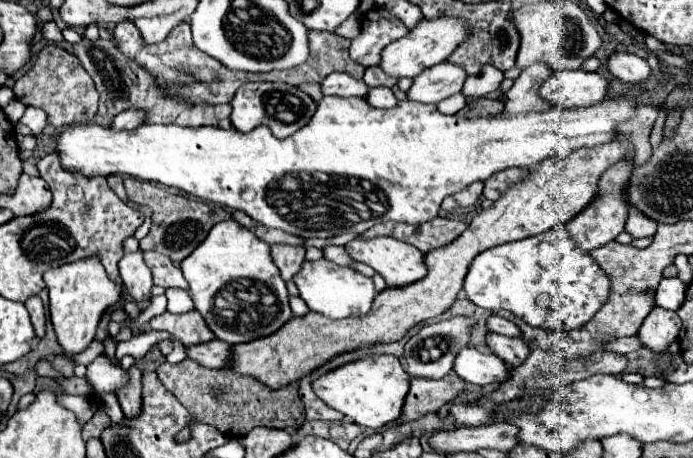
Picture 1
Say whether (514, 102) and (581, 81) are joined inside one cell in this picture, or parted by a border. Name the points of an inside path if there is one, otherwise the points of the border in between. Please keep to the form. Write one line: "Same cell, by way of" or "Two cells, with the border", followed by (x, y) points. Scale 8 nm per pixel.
Two cells, with the border (554, 71), (539, 90), (541, 98), (554, 104), (554, 107)

